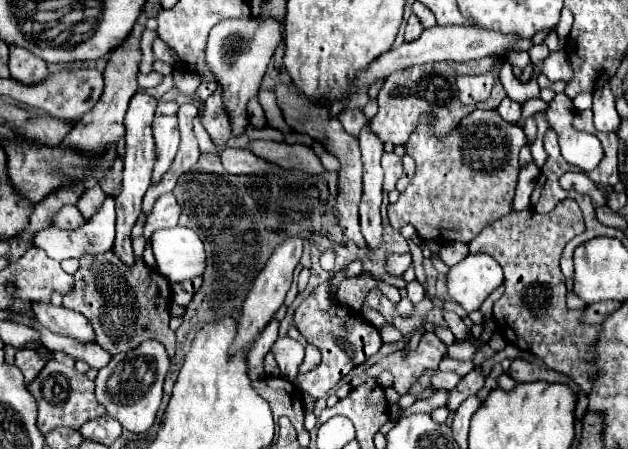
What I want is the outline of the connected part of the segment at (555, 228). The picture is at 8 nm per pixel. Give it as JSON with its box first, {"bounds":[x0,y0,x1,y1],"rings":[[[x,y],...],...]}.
{"bounds":[469,199,601,395],"rings":[[[565,199],[545,215],[533,209],[525,209],[501,217],[499,221],[487,225],[469,243],[469,253],[493,255],[493,259],[499,261],[505,273],[505,293],[493,305],[493,321],[505,341],[521,351],[539,357],[553,371],[571,377],[587,395],[593,387],[593,381],[597,379],[593,347],[599,341],[601,325],[583,323],[583,309],[567,309],[567,287],[565,277],[559,269],[563,247],[567,245],[567,241],[583,233],[583,229],[585,223],[579,205],[573,199]]]}

